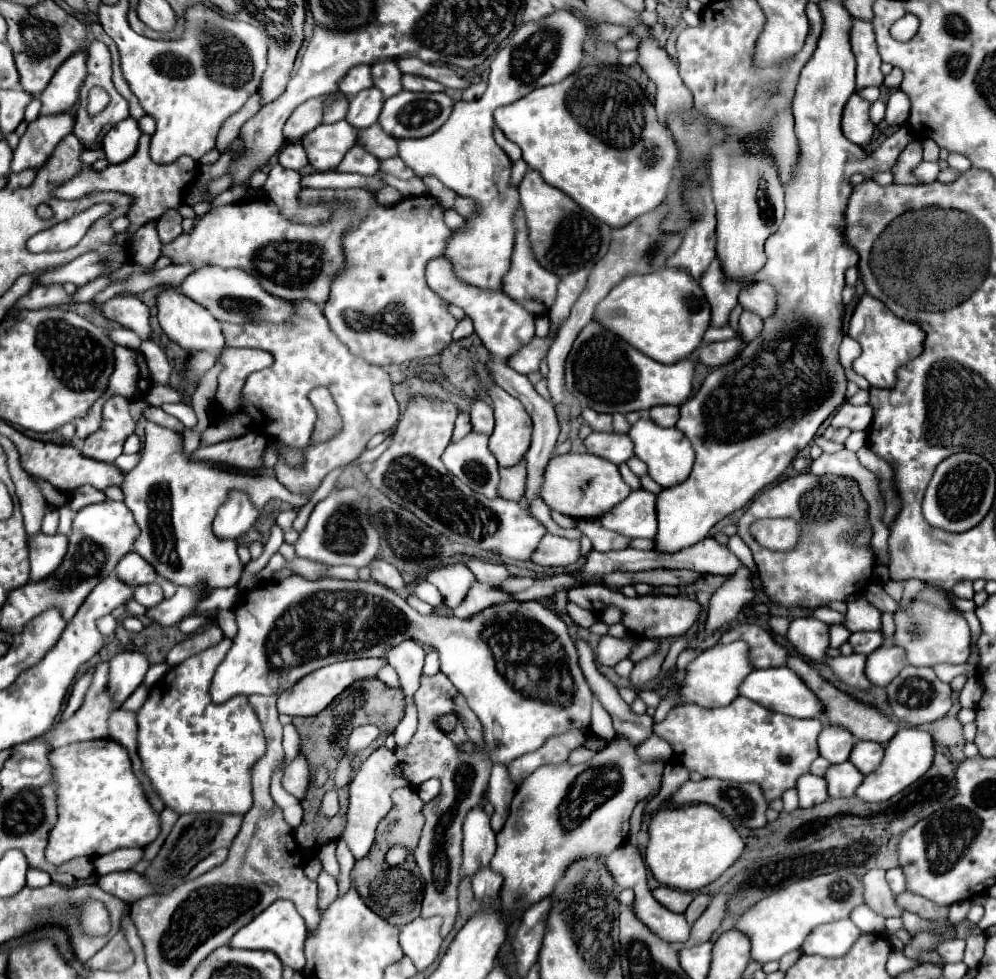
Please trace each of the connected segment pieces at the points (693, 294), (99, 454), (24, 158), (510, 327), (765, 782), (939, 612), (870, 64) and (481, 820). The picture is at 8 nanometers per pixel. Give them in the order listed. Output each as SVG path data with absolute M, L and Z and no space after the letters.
M662 268L658 272L624 278L598 304L594 318L598 318L598 322L602 322L606 328L622 336L626 342L634 344L640 352L646 352L646 356L662 364L674 364L678 360L688 358L702 344L702 336L710 326L710 304L706 302L702 288L694 278L690 278L690 274L680 268Z
M112 396L104 404L104 420L102 428L94 434L90 434L82 442L82 456L94 458L98 462L108 462L112 464L120 454L122 454L122 444L124 440L134 432L136 424L128 412L130 400L122 396Z
M68 112L58 116L38 116L28 124L28 130L14 148L12 172L22 172L28 168L40 170L46 158L50 158L50 154L54 152L54 146L58 146L58 142L66 138L66 134L72 134L72 128L74 116Z
M440 256L440 258L432 260L426 268L426 280L428 280L428 286L436 294L446 298L454 306L464 308L468 318L474 322L474 330L476 330L478 338L490 350L490 354L494 358L508 360L520 346L530 342L530 338L534 336L534 316L524 306L520 306L518 302L512 302L512 298L506 296L502 290L496 290L496 292L478 290L476 286L462 282L460 278L456 278L454 266L448 258Z
M744 696L714 710L694 704L676 706L660 724L654 724L654 732L670 742L676 758L688 770L696 770L704 778L754 782L762 788L766 802L780 798L796 786L802 774L810 772L810 764L818 758L818 734L822 728L818 718L788 718Z
M926 584L926 588L914 598L906 612L896 612L894 640L906 650L908 664L912 666L936 666L936 664L964 664L970 656L970 628L958 610L954 610L950 596Z
M852 18L850 28L851 50L856 56L856 88L882 86L882 72L880 72L880 54L874 40L872 22Z
M486 794L464 820L464 876L472 876L478 868L488 866L496 852L496 832L490 828L490 814L484 812Z

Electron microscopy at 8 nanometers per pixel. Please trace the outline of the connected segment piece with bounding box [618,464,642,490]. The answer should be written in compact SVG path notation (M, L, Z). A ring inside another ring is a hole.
M620 464L618 468L620 468L620 474L622 474L624 482L626 482L632 490L640 490L640 488L642 488L642 486L640 486L640 478L638 478L626 464Z

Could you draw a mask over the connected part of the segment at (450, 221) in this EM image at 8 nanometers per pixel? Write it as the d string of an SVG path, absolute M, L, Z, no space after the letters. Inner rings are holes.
M446 210L446 224L448 224L450 230L460 230L460 228L466 226L466 218L462 218L454 210Z

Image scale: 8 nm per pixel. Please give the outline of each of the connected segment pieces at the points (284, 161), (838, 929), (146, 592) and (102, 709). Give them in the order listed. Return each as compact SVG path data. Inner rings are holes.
M286 144L280 150L280 164L290 170L302 170L308 164L308 154L302 144Z
M850 920L830 922L824 926L818 926L804 942L802 952L806 954L820 954L820 956L844 956L850 946L854 946L854 940L860 938L860 930Z
M154 582L154 584L146 584L146 586L138 586L138 588L134 590L134 598L136 598L142 606L152 608L152 606L156 606L158 602L164 600L164 594L162 594L162 588Z
M102 662L96 668L92 686L88 688L82 708L72 718L55 724L54 728L48 730L44 736L48 738L48 744L52 748L66 746L70 742L106 738L108 718L116 710L120 710L120 704L114 704L112 696L108 694L108 668L106 668L106 662ZM100 720L106 720L102 730L100 730Z

